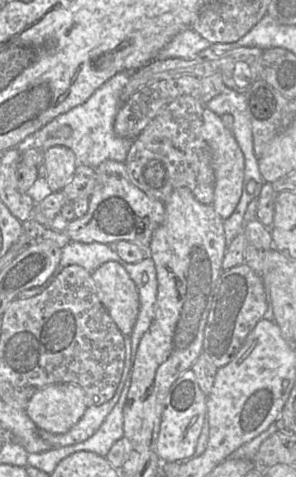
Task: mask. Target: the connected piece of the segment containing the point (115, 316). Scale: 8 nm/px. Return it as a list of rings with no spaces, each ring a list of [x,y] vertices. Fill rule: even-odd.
[[[108,261],[91,273],[99,300],[124,336],[132,333],[139,312],[139,295],[126,269]]]

